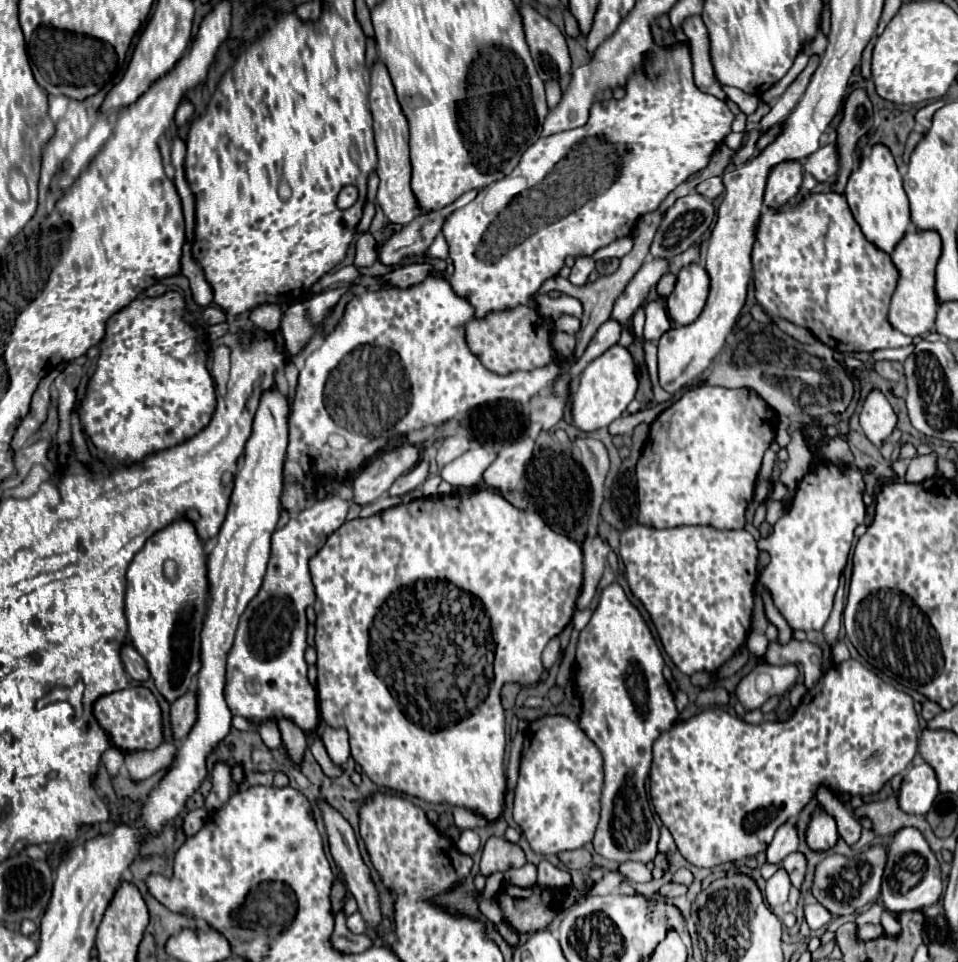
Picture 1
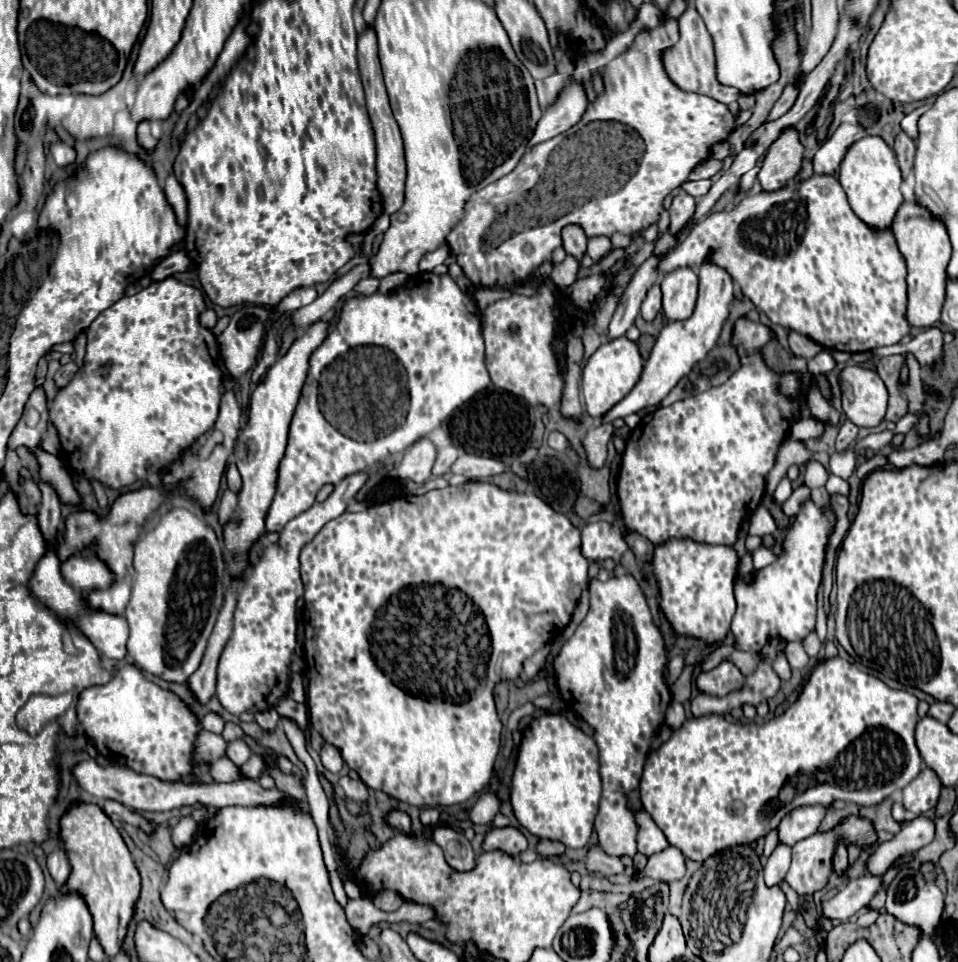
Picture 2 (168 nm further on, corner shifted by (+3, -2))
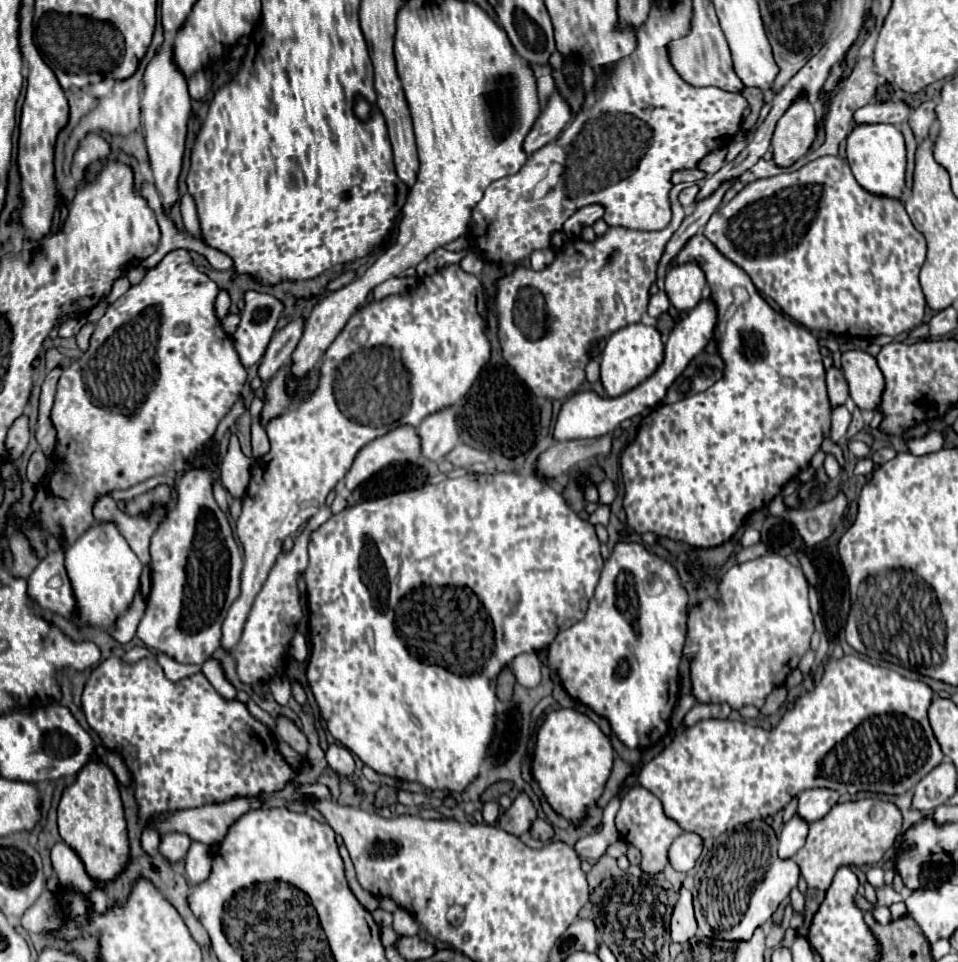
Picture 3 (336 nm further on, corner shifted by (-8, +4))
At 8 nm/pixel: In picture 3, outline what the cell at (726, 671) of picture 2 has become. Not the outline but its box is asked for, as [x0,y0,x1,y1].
[683,553,815,709]

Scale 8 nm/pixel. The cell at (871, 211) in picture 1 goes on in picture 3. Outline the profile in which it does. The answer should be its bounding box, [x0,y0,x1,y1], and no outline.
[847,125,905,199]

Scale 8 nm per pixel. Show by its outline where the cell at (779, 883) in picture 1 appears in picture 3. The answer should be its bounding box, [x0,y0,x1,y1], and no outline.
[779,815,809,859]

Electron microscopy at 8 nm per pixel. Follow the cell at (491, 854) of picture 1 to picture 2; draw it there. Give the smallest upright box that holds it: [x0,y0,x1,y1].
[482,825,528,857]

